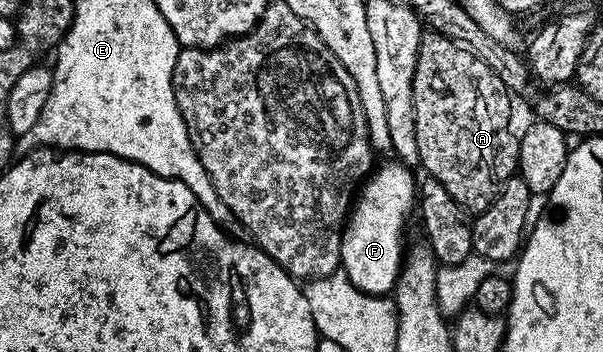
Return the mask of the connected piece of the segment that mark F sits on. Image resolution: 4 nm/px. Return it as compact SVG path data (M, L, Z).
M393 163L378 169L363 182L350 210L340 235L340 263L350 283L363 293L388 295L396 288L396 277L406 252L404 224L411 213L413 216L418 201L418 181L412 178L413 170L406 165Z

